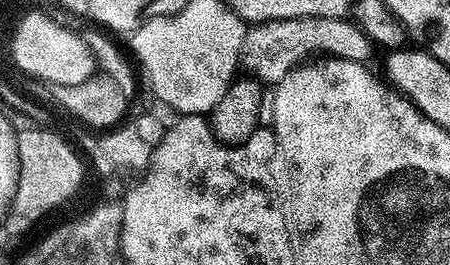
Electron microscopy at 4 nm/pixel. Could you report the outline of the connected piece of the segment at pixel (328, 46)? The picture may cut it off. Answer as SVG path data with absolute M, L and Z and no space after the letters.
M294 18L252 25L243 38L241 66L265 84L277 84L312 60L340 58L364 63L373 51L370 38L347 18Z

